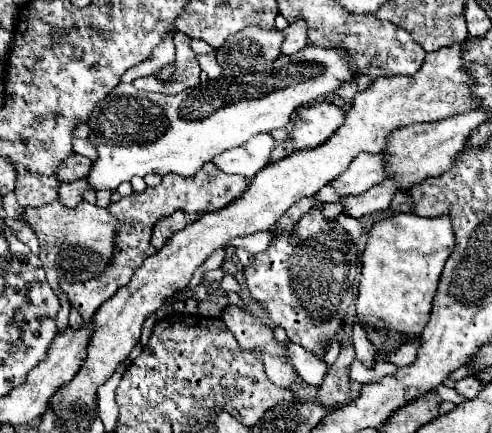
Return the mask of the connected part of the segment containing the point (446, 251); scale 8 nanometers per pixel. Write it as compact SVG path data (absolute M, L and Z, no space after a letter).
M400 213L374 223L362 255L356 311L366 329L368 341L378 353L394 353L406 343L404 339L420 337L430 319L432 299L454 245L454 231L446 215L426 219L414 213Z

